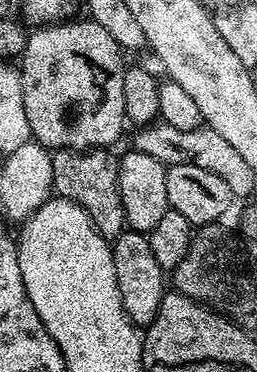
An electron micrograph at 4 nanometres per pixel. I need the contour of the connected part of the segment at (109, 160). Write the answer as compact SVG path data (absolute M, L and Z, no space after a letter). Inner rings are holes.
M109 148L100 150L54 150L53 188L56 197L66 198L79 204L91 216L97 231L107 240L118 238L127 228L123 200L119 192L119 158Z

